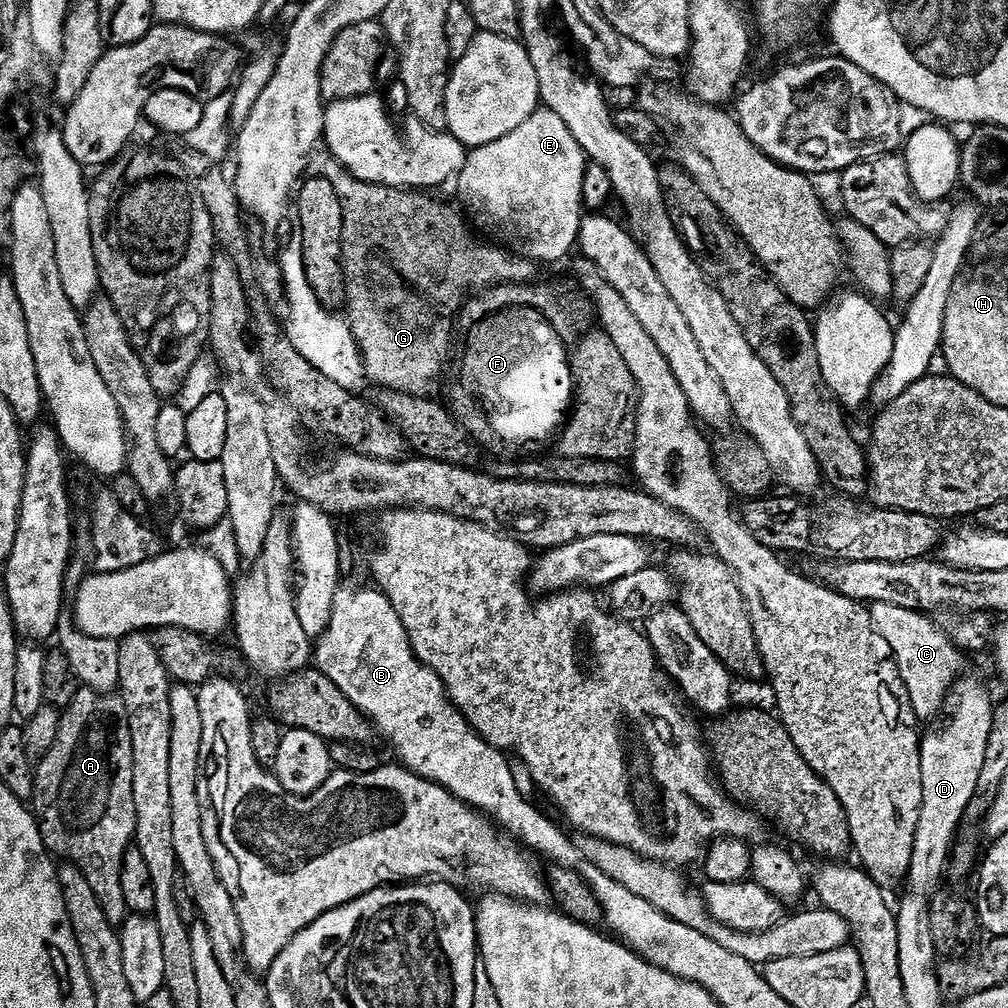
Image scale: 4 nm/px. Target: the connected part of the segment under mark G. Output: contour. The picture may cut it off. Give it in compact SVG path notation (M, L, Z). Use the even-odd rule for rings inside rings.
M335 158L327 159L318 161L315 171L335 186L342 202L342 263L348 304L346 319L363 356L363 371L385 389L423 393L424 378L428 383L434 383L448 364L448 355L452 352L452 327L456 320L458 324L458 317L470 296L468 291L496 286L501 282L531 281L537 265L531 259L523 260L504 248L479 244L472 237L464 221L465 213L459 207L451 208L424 190L360 181Z

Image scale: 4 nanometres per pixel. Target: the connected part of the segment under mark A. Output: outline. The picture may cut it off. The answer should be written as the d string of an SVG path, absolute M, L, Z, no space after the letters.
M81 687L74 702L63 709L58 742L34 771L34 804L45 844L53 853L65 852L85 871L108 921L123 925L130 913L122 894L122 862L136 835L134 750L123 695Z

